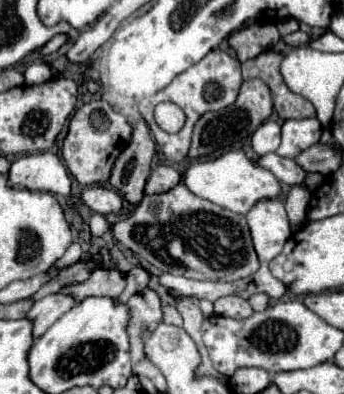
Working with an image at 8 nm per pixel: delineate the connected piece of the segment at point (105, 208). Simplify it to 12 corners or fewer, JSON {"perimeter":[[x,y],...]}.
{"perimeter":[[109,185],[85,187],[83,203],[101,215],[119,213],[123,197]]}

